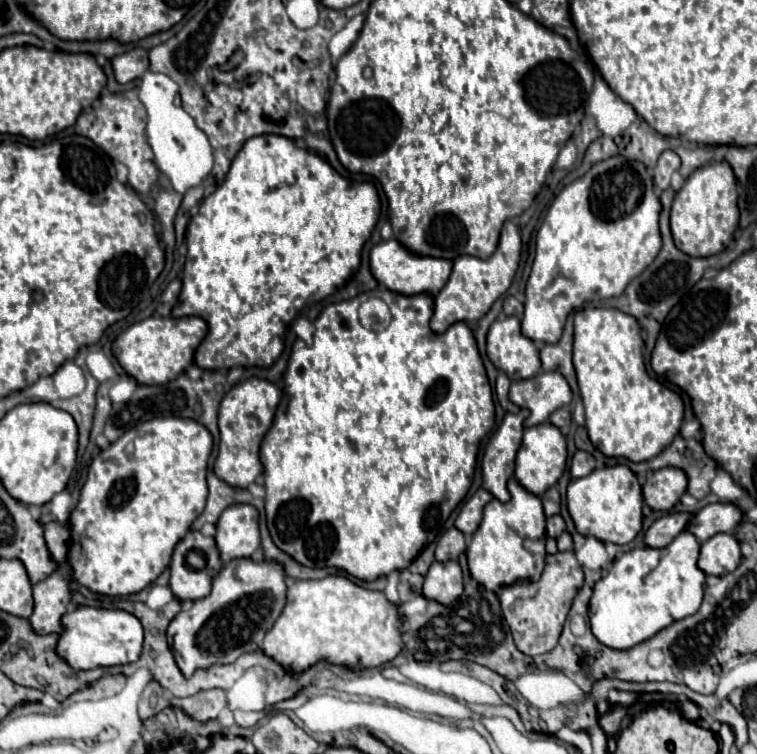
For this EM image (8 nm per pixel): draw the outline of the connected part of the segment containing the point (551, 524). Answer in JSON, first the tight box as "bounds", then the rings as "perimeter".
{"bounds":[546,515,566,539],"perimeter":[[[560,515],[550,517],[550,519],[548,519],[548,523],[546,523],[546,535],[548,535],[550,539],[560,537],[560,535],[564,533],[564,529],[566,529],[566,525],[564,525],[564,519],[562,519]]]}

